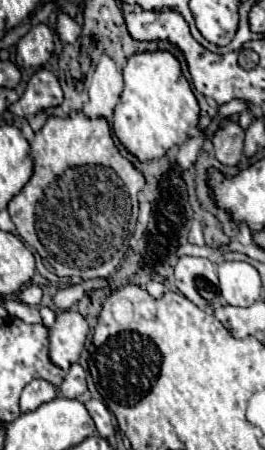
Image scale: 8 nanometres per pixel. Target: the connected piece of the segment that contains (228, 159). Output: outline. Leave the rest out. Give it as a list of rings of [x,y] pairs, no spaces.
[[[223,121],[223,125],[213,135],[215,157],[225,165],[237,165],[243,157],[243,139],[245,131],[237,121]]]

